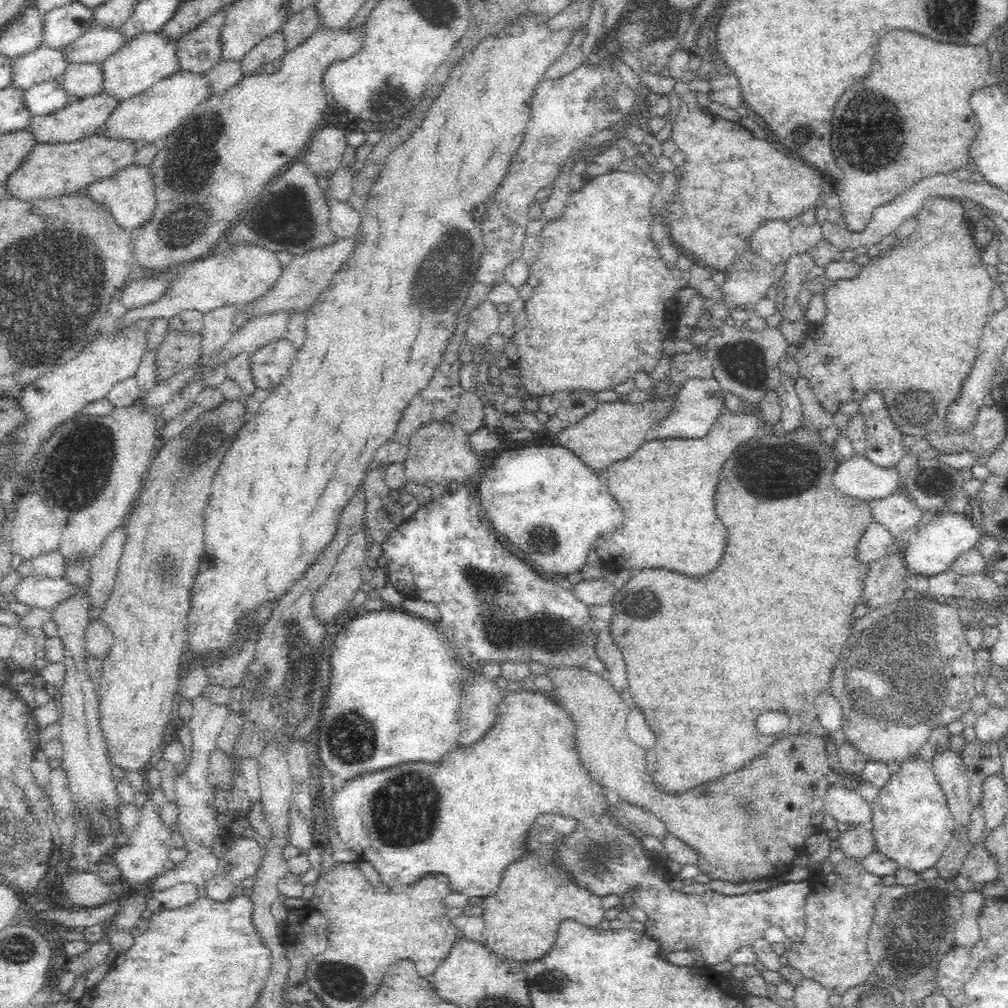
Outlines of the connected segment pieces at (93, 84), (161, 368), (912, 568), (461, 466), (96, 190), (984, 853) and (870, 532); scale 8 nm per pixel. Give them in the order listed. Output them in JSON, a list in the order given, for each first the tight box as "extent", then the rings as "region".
[{"extent":[60,62,104,97],"region":[[[70,62],[60,79],[72,96],[85,97],[102,92],[104,73],[102,63]]]},{"extent":[155,329,202,379],"region":[[[168,329],[156,356],[155,378],[163,379],[202,357],[201,332],[182,333]]]},{"extent":[905,510,982,579],"region":[[[940,510],[935,517],[921,524],[915,531],[916,538],[905,545],[905,565],[910,576],[921,579],[934,578],[950,570],[952,563],[960,554],[975,547],[982,534],[971,522],[969,515]]]},{"extent":[403,420,480,487],"region":[[[431,420],[420,425],[410,436],[408,454],[403,462],[407,482],[426,487],[450,482],[462,484],[480,468],[469,434],[458,424],[446,420]]]},{"extent":[86,163,158,231],"region":[[[144,163],[129,164],[110,176],[89,184],[86,189],[94,199],[108,204],[108,208],[112,209],[120,227],[124,227],[127,231],[137,230],[150,222],[156,210],[156,202],[158,202],[154,171],[149,164]]]},{"extent":[961,844,1000,885],"region":[[[980,844],[966,853],[961,876],[972,884],[986,885],[999,878],[1000,870],[999,857]]]},{"extent":[858,520,899,562],"region":[[[876,520],[872,521],[863,532],[858,546],[859,557],[870,562],[882,556],[894,542],[899,541],[898,537],[891,534],[888,525]]]}]

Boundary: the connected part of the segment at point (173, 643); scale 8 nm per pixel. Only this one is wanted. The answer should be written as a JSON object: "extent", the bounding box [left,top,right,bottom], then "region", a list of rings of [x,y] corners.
{"extent":[97,401,248,773],"region":[[[226,401],[216,409],[201,412],[199,418],[178,436],[162,440],[148,465],[127,517],[120,525],[125,532],[125,544],[117,564],[114,588],[101,610],[100,618],[113,634],[114,646],[101,660],[97,697],[108,763],[124,773],[145,773],[161,758],[165,746],[164,731],[170,720],[170,712],[176,706],[175,690],[180,681],[178,668],[187,656],[190,640],[188,628],[192,586],[200,574],[200,558],[204,554],[204,520],[210,500],[210,486],[236,433],[244,428],[248,417],[244,408],[242,401]]]}

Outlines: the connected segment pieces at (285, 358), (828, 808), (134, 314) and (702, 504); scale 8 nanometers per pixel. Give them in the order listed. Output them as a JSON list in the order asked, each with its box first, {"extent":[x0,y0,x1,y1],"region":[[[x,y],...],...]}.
[{"extent":[249,337,297,389],"region":[[[284,337],[260,345],[249,358],[251,377],[259,389],[276,388],[288,372],[290,360],[297,348]]]},{"extent":[823,784,872,829],"region":[[[835,784],[827,788],[823,799],[825,815],[830,815],[839,825],[839,829],[864,827],[870,828],[872,805],[864,801],[858,791]]]},{"extent":[110,246,283,328],"region":[[[238,246],[234,253],[225,249],[224,252],[216,249],[208,256],[186,263],[179,280],[163,298],[153,304],[128,310],[124,318],[112,322],[110,328],[120,328],[120,325],[134,324],[134,322],[148,322],[151,318],[159,317],[169,321],[174,314],[185,308],[205,313],[226,304],[247,305],[274,288],[282,274],[283,267],[279,258],[263,248]]]},{"extent":[594,408,763,576],"region":[[[739,408],[732,412],[724,409],[718,413],[711,429],[703,437],[652,440],[642,443],[625,459],[613,462],[605,469],[603,477],[608,478],[612,496],[618,500],[624,512],[622,530],[614,530],[598,538],[594,542],[594,551],[602,556],[604,562],[620,568],[668,568],[684,572],[688,576],[702,576],[716,568],[726,552],[730,536],[726,526],[720,522],[714,506],[720,470],[724,462],[732,456],[734,448],[760,433],[763,428],[760,415],[754,414],[752,410]]]}]

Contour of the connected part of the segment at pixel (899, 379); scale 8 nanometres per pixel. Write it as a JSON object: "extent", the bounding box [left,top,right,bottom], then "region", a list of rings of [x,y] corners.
{"extent":[792,197,1006,458],"region":[[[926,197],[923,202],[920,204],[920,208],[918,209],[918,212],[916,214],[914,222],[915,231],[913,231],[910,235],[905,236],[904,238],[898,238],[898,240],[891,245],[888,248],[885,248],[880,256],[878,258],[872,258],[868,264],[862,265],[862,268],[860,272],[858,272],[858,275],[853,277],[852,279],[847,280],[838,280],[834,282],[830,282],[829,288],[825,291],[825,295],[822,296],[823,301],[825,302],[826,307],[826,319],[824,320],[824,323],[820,328],[814,330],[814,332],[809,333],[810,340],[806,340],[806,344],[803,343],[801,347],[799,347],[799,350],[796,352],[796,354],[792,357],[795,359],[795,361],[798,364],[799,368],[799,377],[803,378],[806,381],[806,384],[808,385],[808,389],[810,389],[810,393],[812,393],[812,396],[814,396],[814,399],[816,399],[816,402],[818,403],[818,406],[823,409],[824,414],[829,414],[830,416],[835,415],[838,413],[839,406],[842,405],[846,401],[858,401],[870,388],[876,388],[878,386],[879,388],[883,389],[884,395],[885,395],[885,401],[886,401],[886,407],[888,407],[890,416],[892,417],[892,420],[894,423],[896,423],[896,426],[898,427],[898,430],[903,433],[904,435],[912,435],[914,438],[926,438],[926,440],[929,442],[929,444],[936,448],[938,452],[942,453],[948,453],[948,454],[956,454],[956,452],[972,452],[972,454],[976,457],[980,458],[987,458],[989,457],[994,450],[994,447],[1005,437],[1006,434],[1006,421],[1003,415],[1003,411],[1000,407],[993,407],[992,409],[989,408],[983,408],[981,410],[978,410],[976,414],[976,418],[972,419],[969,423],[966,423],[964,427],[960,427],[960,425],[955,425],[954,423],[950,423],[948,421],[948,414],[951,412],[951,409],[956,406],[960,402],[960,400],[963,398],[963,386],[966,384],[966,380],[968,380],[968,376],[970,376],[970,372],[972,372],[972,368],[974,368],[974,363],[976,362],[976,357],[979,354],[979,346],[980,346],[980,340],[982,339],[982,336],[984,335],[985,327],[989,324],[990,318],[993,316],[993,306],[992,306],[992,292],[994,292],[994,288],[996,288],[997,283],[995,282],[995,278],[992,278],[990,274],[986,271],[986,267],[984,266],[983,260],[981,258],[981,248],[978,247],[971,236],[970,231],[970,221],[968,218],[964,216],[964,211],[966,207],[962,207],[958,201],[952,201],[952,199],[949,199],[949,197]]]}

